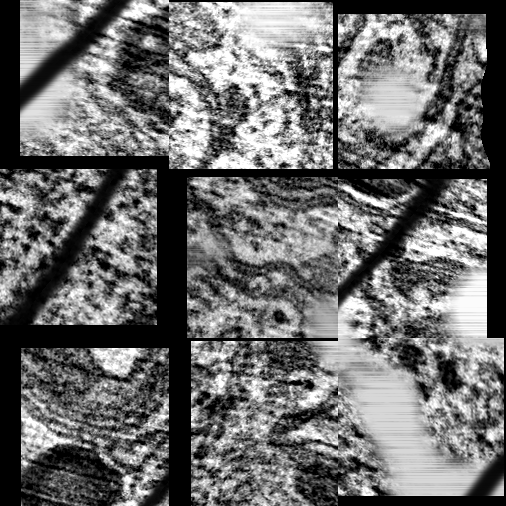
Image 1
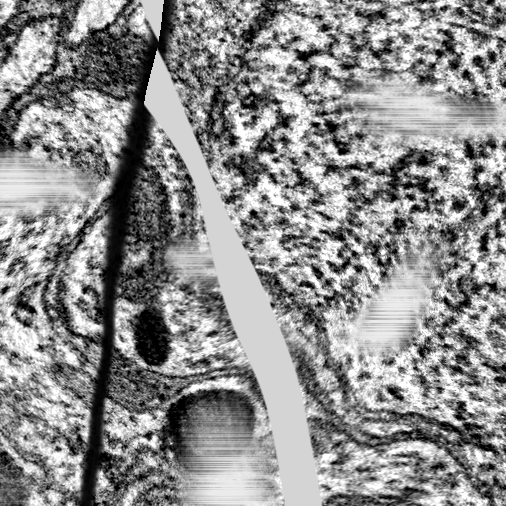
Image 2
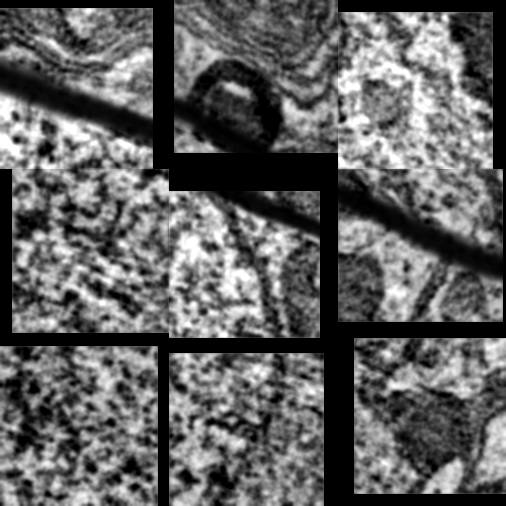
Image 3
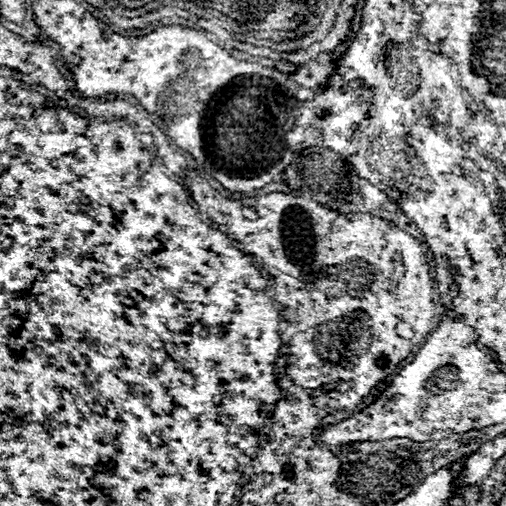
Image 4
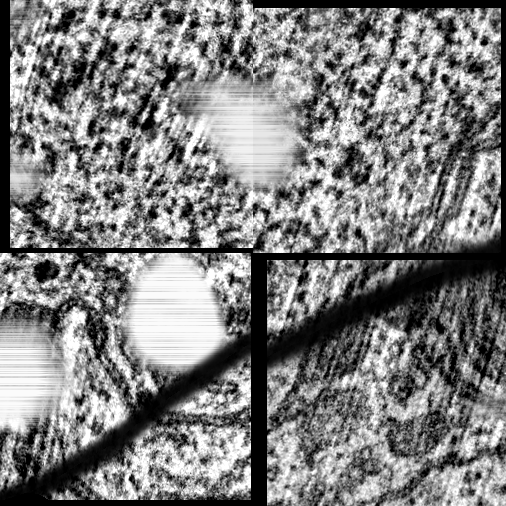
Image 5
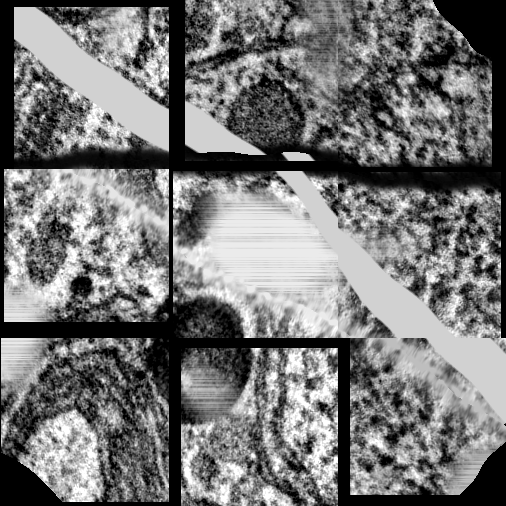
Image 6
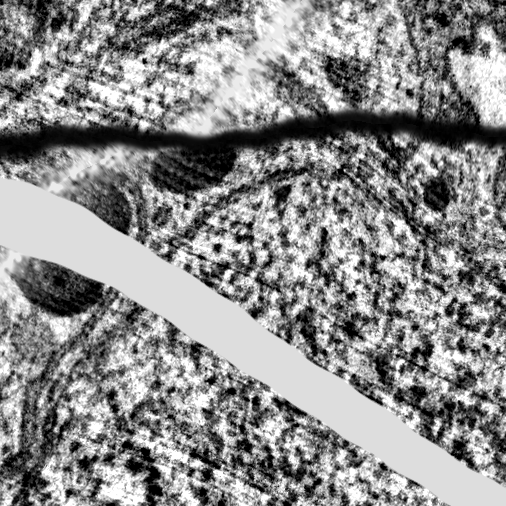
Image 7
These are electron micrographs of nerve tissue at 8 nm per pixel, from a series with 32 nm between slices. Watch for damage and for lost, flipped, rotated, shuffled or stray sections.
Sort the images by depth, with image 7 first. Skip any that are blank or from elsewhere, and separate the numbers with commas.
7, 5, 4, 1, 2, 6, 3

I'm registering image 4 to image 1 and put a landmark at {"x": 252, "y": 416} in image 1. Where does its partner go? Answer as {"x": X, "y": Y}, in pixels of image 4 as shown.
{"x": 298, "y": 417}

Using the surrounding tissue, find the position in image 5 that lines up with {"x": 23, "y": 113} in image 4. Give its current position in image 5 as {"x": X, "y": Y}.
{"x": 466, "y": 102}

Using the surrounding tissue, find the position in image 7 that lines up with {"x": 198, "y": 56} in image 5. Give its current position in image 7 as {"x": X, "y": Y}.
{"x": 334, "y": 477}

